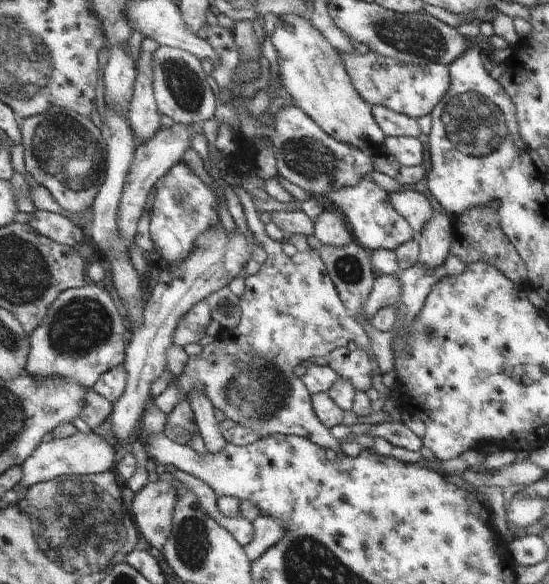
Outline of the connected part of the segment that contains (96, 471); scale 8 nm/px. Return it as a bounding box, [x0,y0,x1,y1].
[19,433,117,489]

